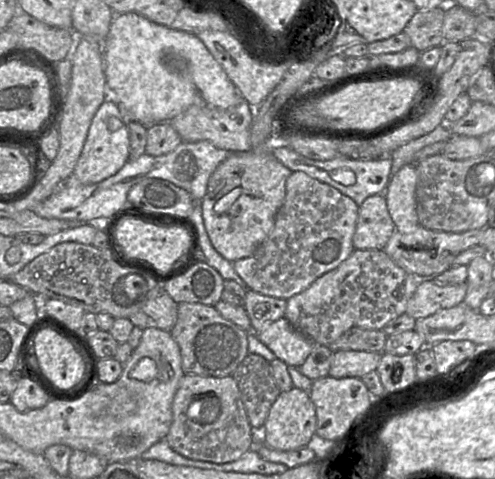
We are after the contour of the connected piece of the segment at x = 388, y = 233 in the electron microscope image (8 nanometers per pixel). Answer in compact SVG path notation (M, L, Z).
M384 194L370 196L359 206L354 249L383 250L395 230Z

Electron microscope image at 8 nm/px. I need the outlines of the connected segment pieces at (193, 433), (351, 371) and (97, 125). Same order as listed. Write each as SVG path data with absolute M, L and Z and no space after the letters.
M184 374L173 398L172 423L165 440L174 451L186 458L226 463L240 458L242 454L254 447L254 432L258 430L253 429L249 423L240 391L231 375L212 377Z
M340 350L332 352L328 376L361 378L377 369L382 353Z
M104 101L94 115L81 155L72 176L82 184L94 184L117 173L129 158L130 137L127 124L111 101Z

